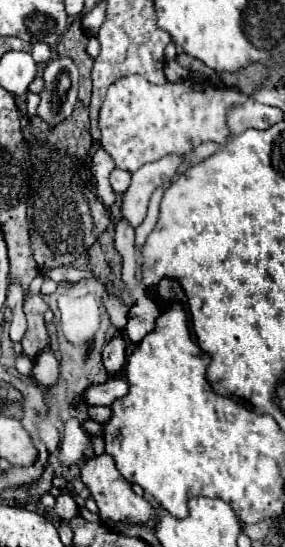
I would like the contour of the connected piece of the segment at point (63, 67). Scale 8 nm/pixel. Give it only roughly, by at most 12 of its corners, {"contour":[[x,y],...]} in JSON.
{"contour":[[72,58],[44,66],[36,116],[50,128],[72,114],[78,68]]}

